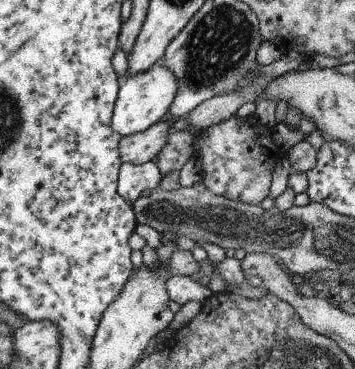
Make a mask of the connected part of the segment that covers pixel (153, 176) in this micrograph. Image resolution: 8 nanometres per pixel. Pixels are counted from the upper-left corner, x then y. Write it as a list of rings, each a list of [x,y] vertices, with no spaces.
[[[152,161],[141,165],[124,162],[118,167],[116,193],[131,205],[140,197],[142,190],[155,191],[158,189],[160,176],[161,173]]]

